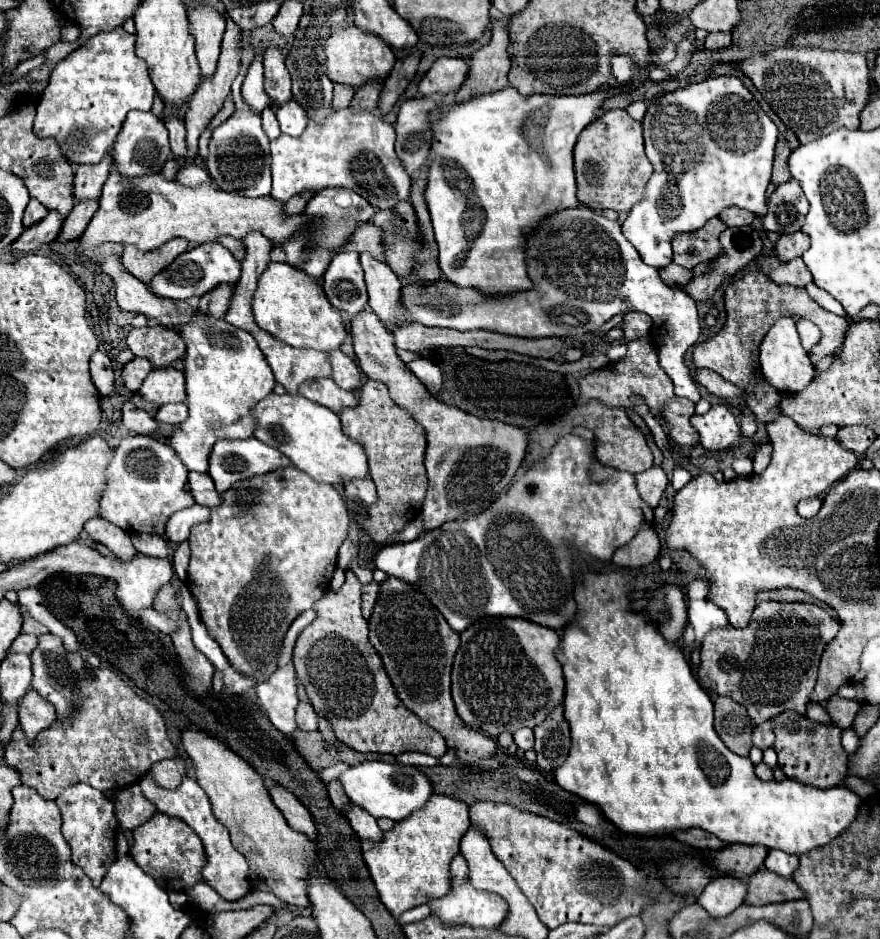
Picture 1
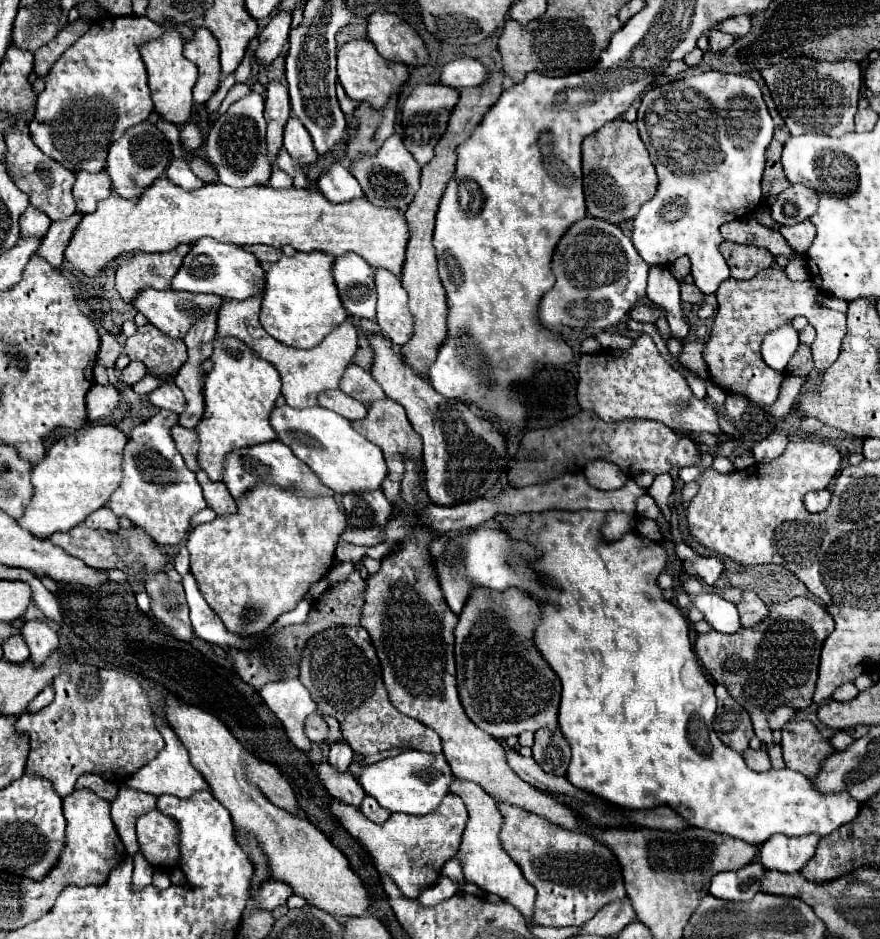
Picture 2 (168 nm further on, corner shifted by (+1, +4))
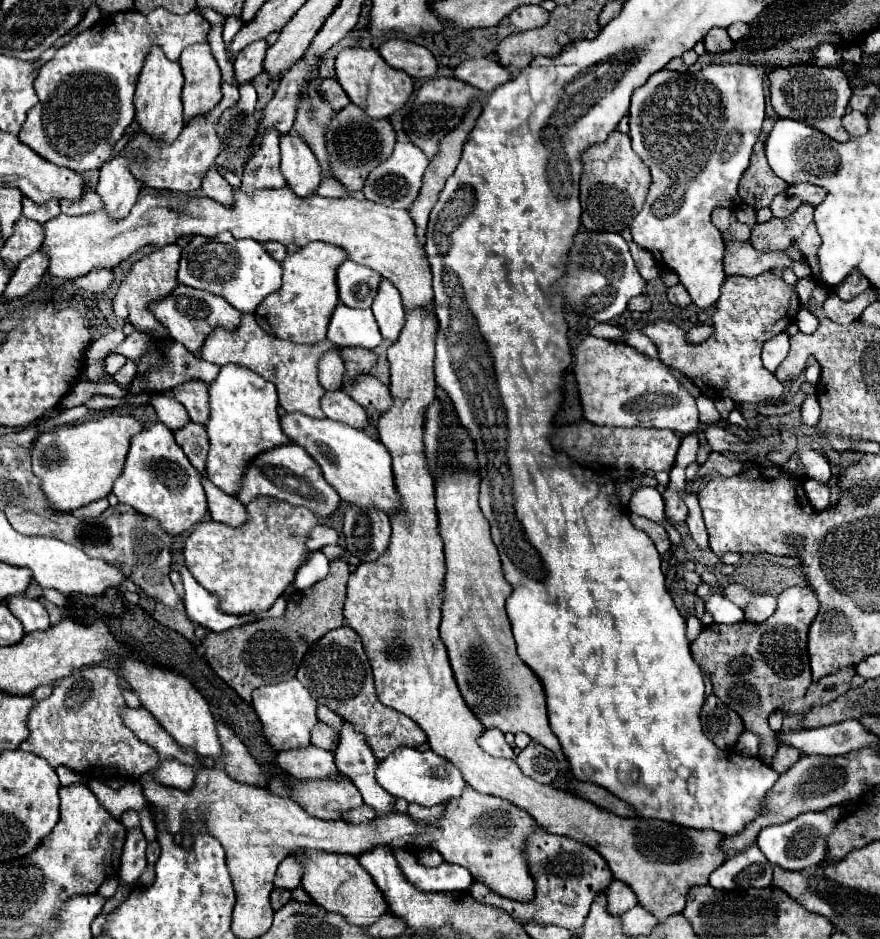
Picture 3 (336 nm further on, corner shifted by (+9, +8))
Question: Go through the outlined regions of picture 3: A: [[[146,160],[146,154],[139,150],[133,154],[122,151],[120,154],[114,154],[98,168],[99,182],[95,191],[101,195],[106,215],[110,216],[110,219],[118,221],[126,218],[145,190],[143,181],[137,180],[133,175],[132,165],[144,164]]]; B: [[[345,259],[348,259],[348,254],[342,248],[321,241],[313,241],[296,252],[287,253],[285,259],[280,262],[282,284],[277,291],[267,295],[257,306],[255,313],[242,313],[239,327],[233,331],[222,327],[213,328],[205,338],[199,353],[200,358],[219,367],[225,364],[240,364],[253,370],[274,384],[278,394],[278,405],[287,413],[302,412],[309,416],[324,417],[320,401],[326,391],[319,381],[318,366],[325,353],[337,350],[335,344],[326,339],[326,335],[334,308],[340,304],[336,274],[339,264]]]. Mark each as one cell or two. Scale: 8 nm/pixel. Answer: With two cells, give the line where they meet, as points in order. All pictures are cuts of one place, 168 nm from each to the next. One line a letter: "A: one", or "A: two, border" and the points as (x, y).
A: one
B: two, border (254, 313), (256, 323), (277, 338), (286, 339), (294, 343), (314, 343), (326, 339)

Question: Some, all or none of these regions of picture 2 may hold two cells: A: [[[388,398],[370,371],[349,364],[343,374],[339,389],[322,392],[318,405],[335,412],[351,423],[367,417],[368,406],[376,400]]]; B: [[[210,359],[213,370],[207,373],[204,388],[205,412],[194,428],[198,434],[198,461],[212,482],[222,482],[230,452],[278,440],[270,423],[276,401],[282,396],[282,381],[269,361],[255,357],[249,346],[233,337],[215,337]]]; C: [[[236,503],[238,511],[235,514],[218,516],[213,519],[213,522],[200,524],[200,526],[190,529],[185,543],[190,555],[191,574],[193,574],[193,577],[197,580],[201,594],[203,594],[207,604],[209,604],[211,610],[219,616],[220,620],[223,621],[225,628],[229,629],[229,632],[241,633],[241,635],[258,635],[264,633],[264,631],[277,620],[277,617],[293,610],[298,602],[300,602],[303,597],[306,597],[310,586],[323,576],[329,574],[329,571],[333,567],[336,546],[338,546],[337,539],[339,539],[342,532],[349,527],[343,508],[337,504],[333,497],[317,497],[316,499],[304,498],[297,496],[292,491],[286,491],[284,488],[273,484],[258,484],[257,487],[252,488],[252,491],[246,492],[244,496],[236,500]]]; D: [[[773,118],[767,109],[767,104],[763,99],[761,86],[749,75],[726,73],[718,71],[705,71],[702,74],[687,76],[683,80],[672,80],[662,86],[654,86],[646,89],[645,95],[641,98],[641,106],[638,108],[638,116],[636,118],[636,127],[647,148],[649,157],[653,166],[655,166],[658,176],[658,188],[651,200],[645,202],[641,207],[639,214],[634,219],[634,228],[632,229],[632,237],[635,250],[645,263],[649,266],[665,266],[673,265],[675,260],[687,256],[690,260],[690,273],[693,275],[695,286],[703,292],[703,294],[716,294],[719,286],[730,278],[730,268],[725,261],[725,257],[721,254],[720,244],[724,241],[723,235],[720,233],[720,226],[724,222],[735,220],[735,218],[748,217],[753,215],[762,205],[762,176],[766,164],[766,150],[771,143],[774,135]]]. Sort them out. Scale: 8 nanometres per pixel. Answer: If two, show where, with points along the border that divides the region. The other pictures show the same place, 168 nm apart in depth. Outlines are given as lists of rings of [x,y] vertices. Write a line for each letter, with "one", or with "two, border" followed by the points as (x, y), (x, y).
A: two, border (339, 389), (362, 401), (367, 406)
B: one
C: one
D: one

